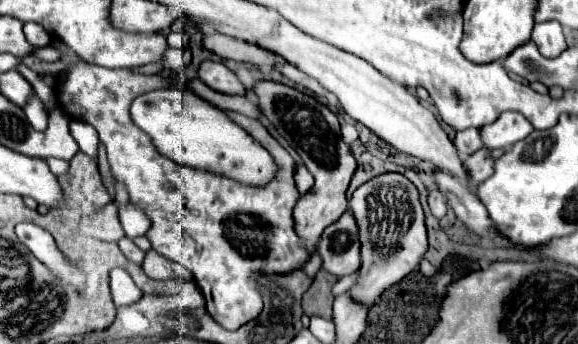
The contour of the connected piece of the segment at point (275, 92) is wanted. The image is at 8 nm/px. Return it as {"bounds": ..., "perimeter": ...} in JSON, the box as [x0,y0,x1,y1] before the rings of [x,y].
{"bounds":[253,82,357,256],"perimeter":[[[259,82],[253,92],[259,96],[263,114],[275,124],[277,132],[297,150],[303,164],[315,178],[315,184],[311,186],[311,190],[303,194],[293,208],[295,232],[303,240],[307,254],[313,256],[315,244],[319,242],[323,230],[329,224],[335,224],[335,220],[339,220],[341,214],[347,210],[345,192],[357,168],[355,158],[351,156],[349,148],[341,140],[337,116],[327,106],[317,102],[315,96],[303,94],[295,88],[275,84],[275,82]]]}

